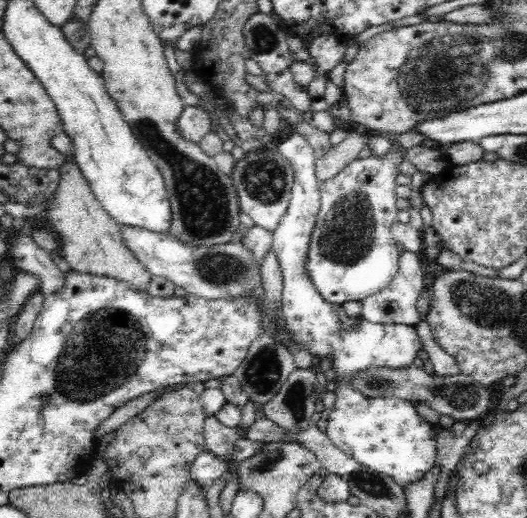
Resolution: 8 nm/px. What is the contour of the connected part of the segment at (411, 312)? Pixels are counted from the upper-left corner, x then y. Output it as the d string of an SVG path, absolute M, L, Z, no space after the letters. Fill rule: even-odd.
M405 250L398 259L398 272L393 279L389 282L389 285L383 289L369 295L365 299L362 299L360 317L371 323L378 323L387 325L391 324L403 324L403 325L417 325L424 317L423 314L417 308L417 299L419 299L419 293L425 283L423 282L423 271L421 270L421 260L413 252Z

